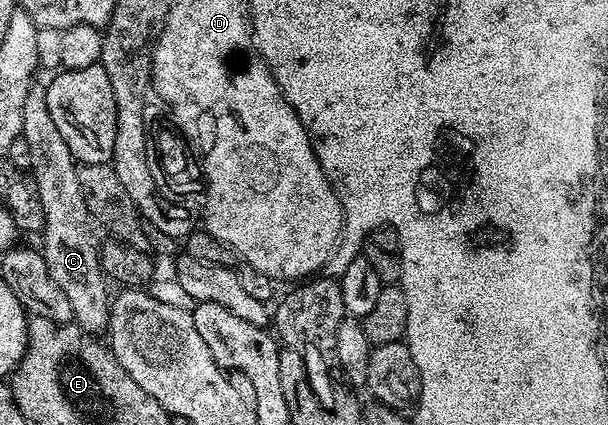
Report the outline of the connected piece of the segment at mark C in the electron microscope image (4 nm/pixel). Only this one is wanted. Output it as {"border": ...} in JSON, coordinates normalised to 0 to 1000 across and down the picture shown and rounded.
{"border":[[[53,205],[51,219],[41,231],[35,327],[48,334],[48,365],[54,369],[48,409],[58,421],[71,485],[67,591],[81,635],[81,654],[87,654],[87,664],[100,673],[107,701],[113,701],[122,760],[151,786],[174,784],[183,758],[184,699],[176,696],[179,659],[168,631],[166,584],[163,574],[156,576],[156,555],[150,548],[153,520],[143,496],[140,456],[133,447],[123,365],[113,344],[107,344],[107,325],[100,325],[100,306],[94,306],[87,268],[81,268],[69,205]]]}

